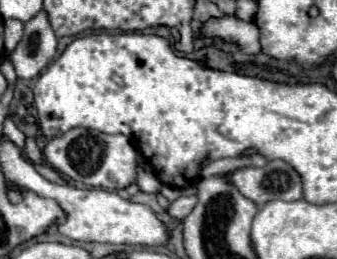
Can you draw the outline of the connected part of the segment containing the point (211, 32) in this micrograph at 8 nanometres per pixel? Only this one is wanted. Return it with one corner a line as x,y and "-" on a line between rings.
221,17
221,19
209,19
201,27
203,35
209,37
223,37
225,41
235,41
245,53
259,53
259,27
255,23
241,21
237,17

